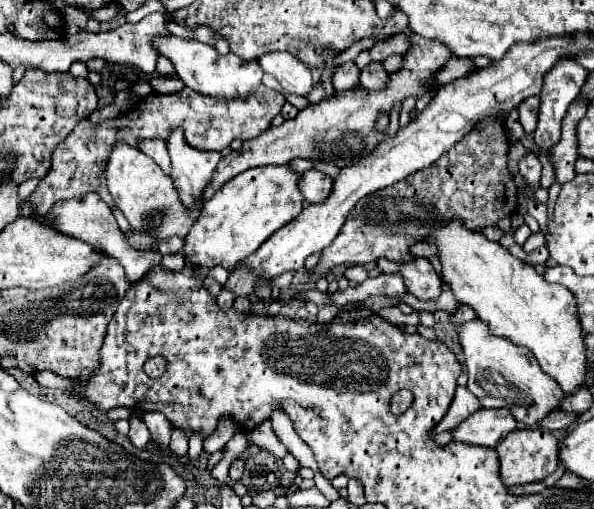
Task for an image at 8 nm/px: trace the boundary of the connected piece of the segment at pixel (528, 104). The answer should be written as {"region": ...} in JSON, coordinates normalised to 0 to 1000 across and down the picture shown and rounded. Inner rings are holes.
{"region":[[[896,189],[892,196],[882,196],[872,208],[875,244],[879,244],[879,251],[882,251],[886,263],[896,263],[899,259],[899,244],[906,236],[906,204],[909,204],[909,193],[906,189]]]}

